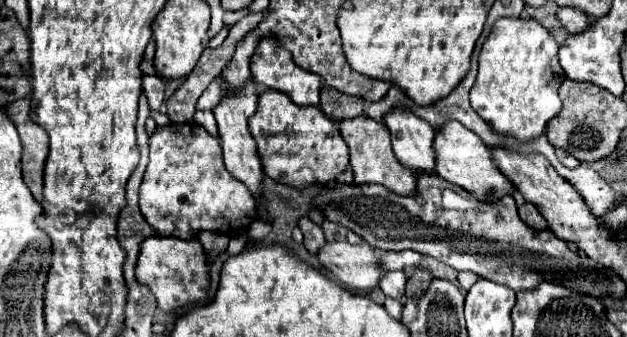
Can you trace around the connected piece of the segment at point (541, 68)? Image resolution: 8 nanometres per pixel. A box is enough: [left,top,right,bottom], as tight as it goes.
[471,17,565,141]

